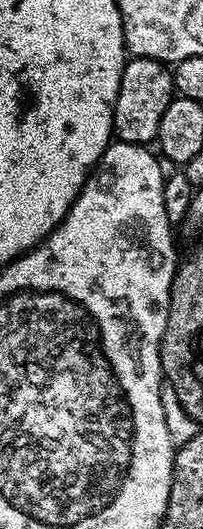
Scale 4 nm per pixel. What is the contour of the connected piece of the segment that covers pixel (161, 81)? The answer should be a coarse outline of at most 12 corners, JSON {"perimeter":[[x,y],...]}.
{"perimeter":[[129,58],[114,101],[122,143],[151,144],[173,97],[158,59]]}

